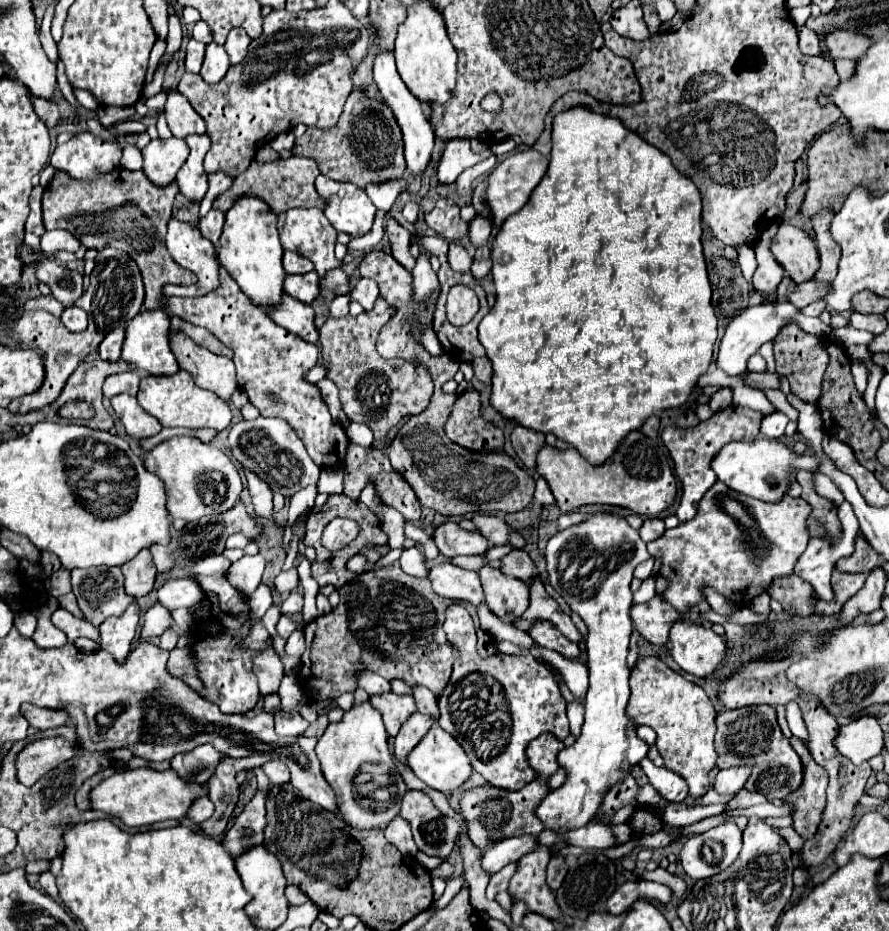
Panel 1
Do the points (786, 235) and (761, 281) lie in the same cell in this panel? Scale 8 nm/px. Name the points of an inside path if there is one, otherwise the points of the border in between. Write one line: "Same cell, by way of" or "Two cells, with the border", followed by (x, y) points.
Two cells, with the border (777, 223), (776, 234), (771, 240), (770, 249), (775, 260), (782, 266), (784, 277)

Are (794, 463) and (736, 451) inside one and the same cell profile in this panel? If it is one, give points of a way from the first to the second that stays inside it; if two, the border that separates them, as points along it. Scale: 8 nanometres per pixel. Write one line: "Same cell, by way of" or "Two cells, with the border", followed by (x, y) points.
Same cell, by way of (765, 460)

